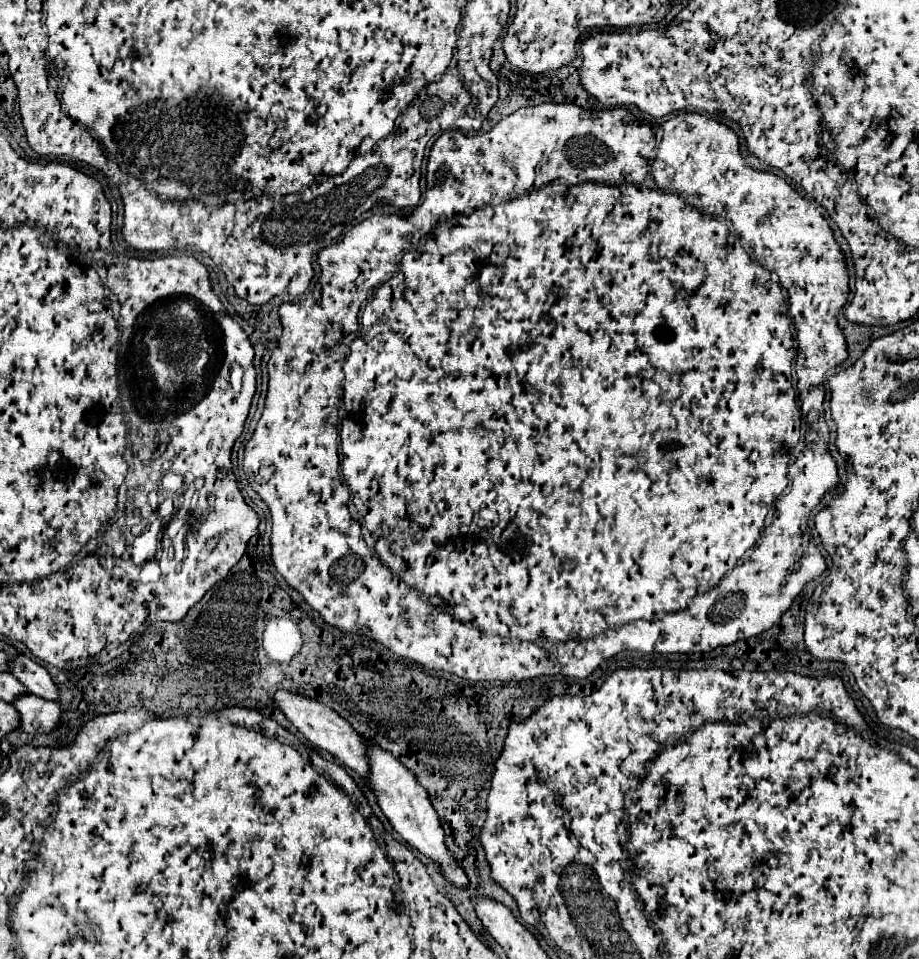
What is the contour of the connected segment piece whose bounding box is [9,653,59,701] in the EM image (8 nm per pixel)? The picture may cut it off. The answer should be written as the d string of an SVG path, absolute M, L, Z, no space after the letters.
M23 653L15 655L15 661L11 661L9 665L9 673L13 673L13 677L17 681L21 681L23 687L27 687L29 693L43 697L43 699L51 699L51 701L59 701L59 691L55 687L55 683L51 681L47 669L39 663L35 663L33 659L29 659Z

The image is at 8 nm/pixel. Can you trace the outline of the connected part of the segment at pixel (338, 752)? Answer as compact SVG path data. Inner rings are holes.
M279 689L275 693L273 703L313 745L333 753L335 757L339 757L341 763L345 763L347 767L357 771L361 777L367 775L367 759L365 759L365 749L363 749L363 737L343 717L339 717L333 709L329 709L327 705L321 705L315 699L309 699L305 695L291 693L291 691L285 691L285 689Z

